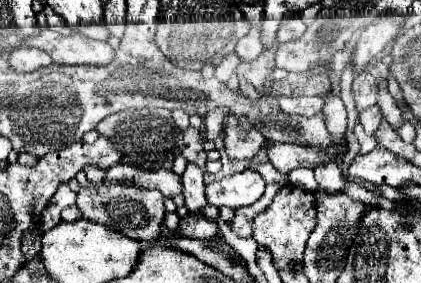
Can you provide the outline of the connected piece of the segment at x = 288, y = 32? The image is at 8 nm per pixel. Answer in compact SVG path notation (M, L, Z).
M294 16L294 18L284 18L284 22L280 22L280 30L278 30L278 40L286 42L286 40L294 40L300 38L306 30L306 24L302 22L302 18Z

